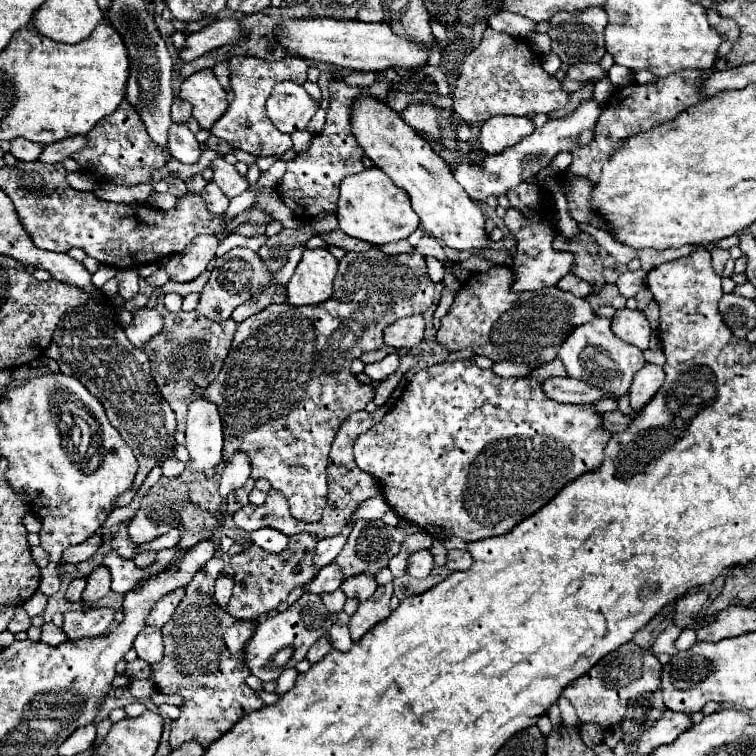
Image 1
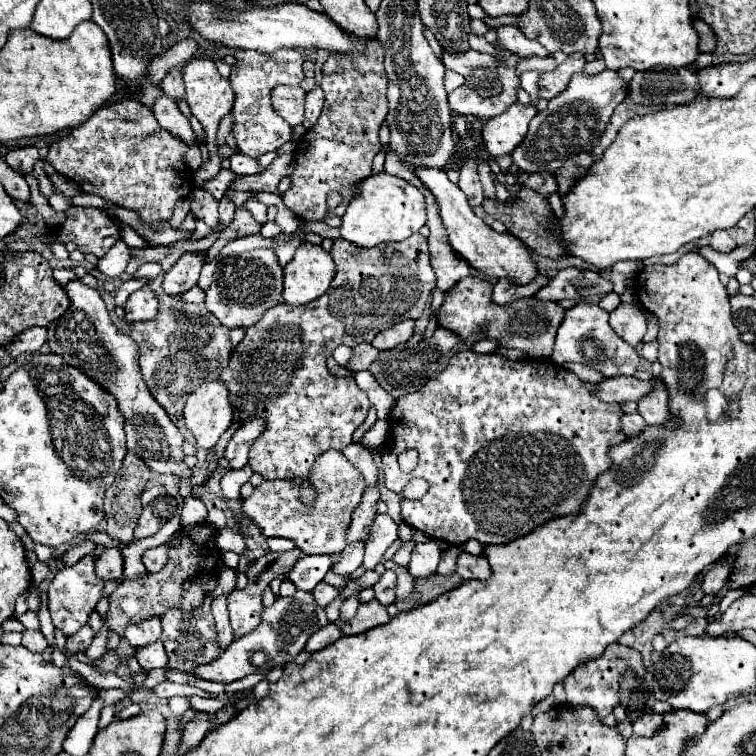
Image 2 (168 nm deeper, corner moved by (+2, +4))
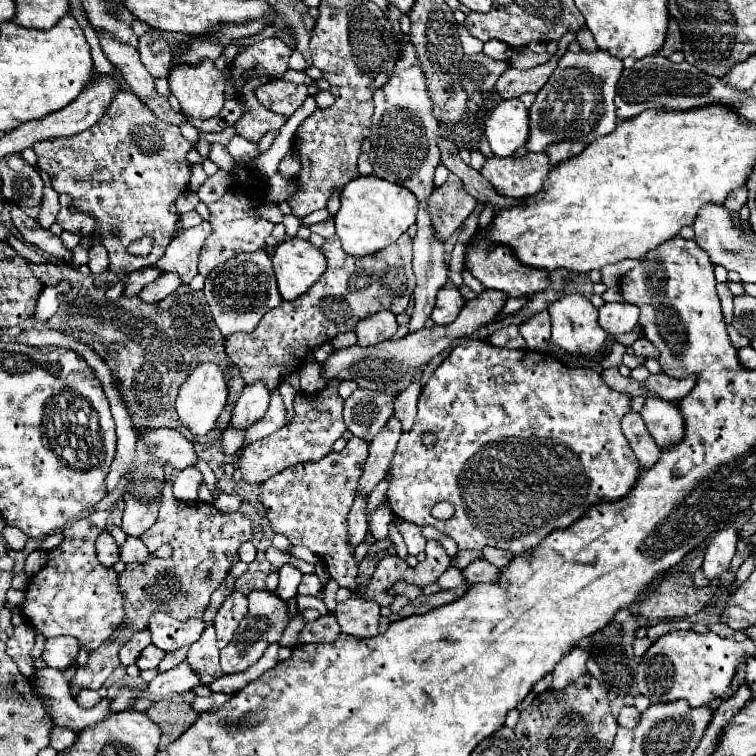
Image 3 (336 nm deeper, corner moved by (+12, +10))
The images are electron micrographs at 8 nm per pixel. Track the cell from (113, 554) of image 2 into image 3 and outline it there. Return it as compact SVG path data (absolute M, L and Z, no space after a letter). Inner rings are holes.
M102 532L96 540L96 554L98 554L98 560L100 564L104 566L114 566L118 560L120 560L120 550L114 542L114 538L110 536L110 532Z

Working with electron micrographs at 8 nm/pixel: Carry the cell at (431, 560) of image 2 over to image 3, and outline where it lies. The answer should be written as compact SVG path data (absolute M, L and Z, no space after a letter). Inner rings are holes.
M400 520L398 522L398 530L400 530L400 534L402 534L402 538L404 538L406 546L408 546L408 554L410 556L416 556L416 554L424 552L426 538L422 536L422 532L420 532L418 526L414 526L414 524L406 522L406 520Z

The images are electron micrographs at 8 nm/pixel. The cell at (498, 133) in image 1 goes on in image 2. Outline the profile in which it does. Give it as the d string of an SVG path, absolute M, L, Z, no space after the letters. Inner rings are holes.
M514 102L506 112L490 118L482 130L486 150L492 156L512 154L514 148L524 140L528 124L536 116L536 112L538 110L532 104Z

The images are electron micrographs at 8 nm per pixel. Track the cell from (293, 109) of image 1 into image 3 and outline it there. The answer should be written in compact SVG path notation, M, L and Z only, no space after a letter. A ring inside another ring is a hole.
M270 80L256 90L256 98L272 112L290 118L306 100L308 86L292 84L286 80Z

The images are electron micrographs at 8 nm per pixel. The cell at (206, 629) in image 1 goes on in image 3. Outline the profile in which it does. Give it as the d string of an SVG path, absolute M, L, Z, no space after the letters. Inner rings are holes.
M154 612L148 624L152 632L152 644L164 652L174 652L182 646L192 646L200 638L204 626L206 622L202 618L180 622L166 612Z

